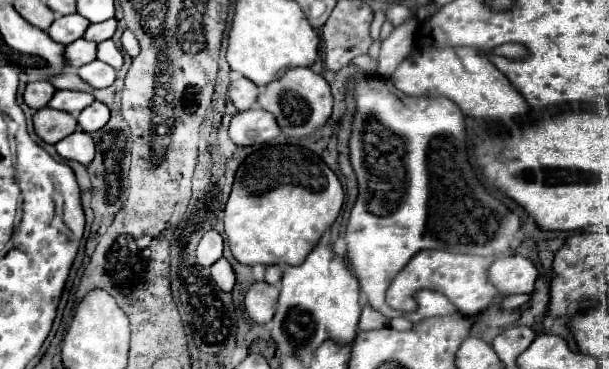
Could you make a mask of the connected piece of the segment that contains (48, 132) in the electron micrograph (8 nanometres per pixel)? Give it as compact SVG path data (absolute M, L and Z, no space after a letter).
M43 107L43 109L35 111L33 125L35 125L35 133L45 143L51 143L51 145L65 139L67 135L71 135L77 129L77 121L73 115L51 109L51 107Z

